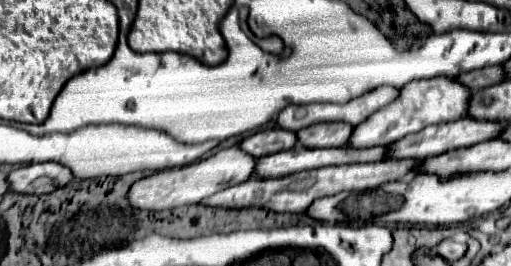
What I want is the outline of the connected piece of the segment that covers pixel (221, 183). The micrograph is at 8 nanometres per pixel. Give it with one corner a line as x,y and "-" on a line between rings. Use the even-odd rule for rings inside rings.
230,147
230,149
222,149
212,157
200,159
192,165
180,167
180,169
168,169
168,171
156,171
148,177
142,177
140,181
136,181
126,199
128,205
134,209
146,209
146,211
164,211
164,209
174,209
174,207
182,207
182,205
192,205
192,203
200,203
202,199
238,185
242,181
246,181
248,177
252,177
254,173
254,165
256,159
252,155
246,155
240,147

